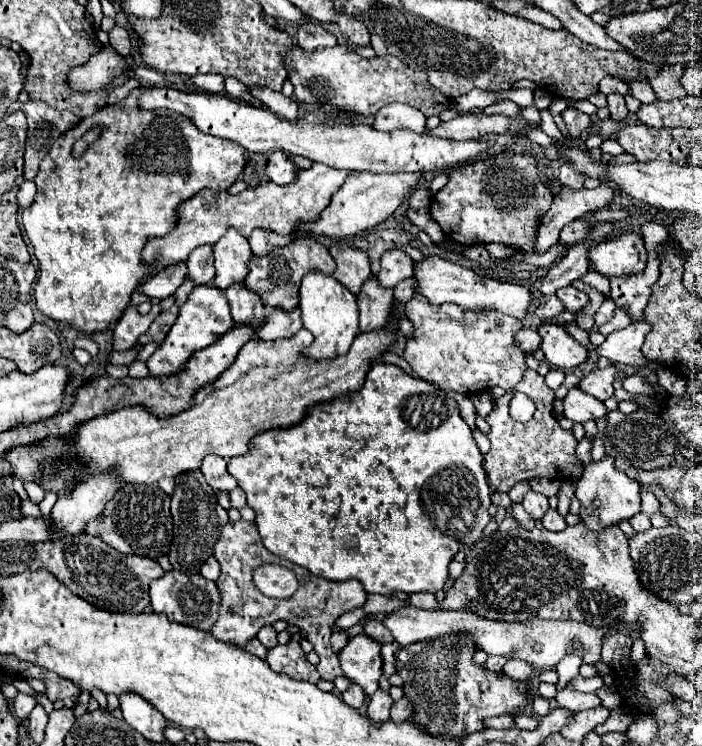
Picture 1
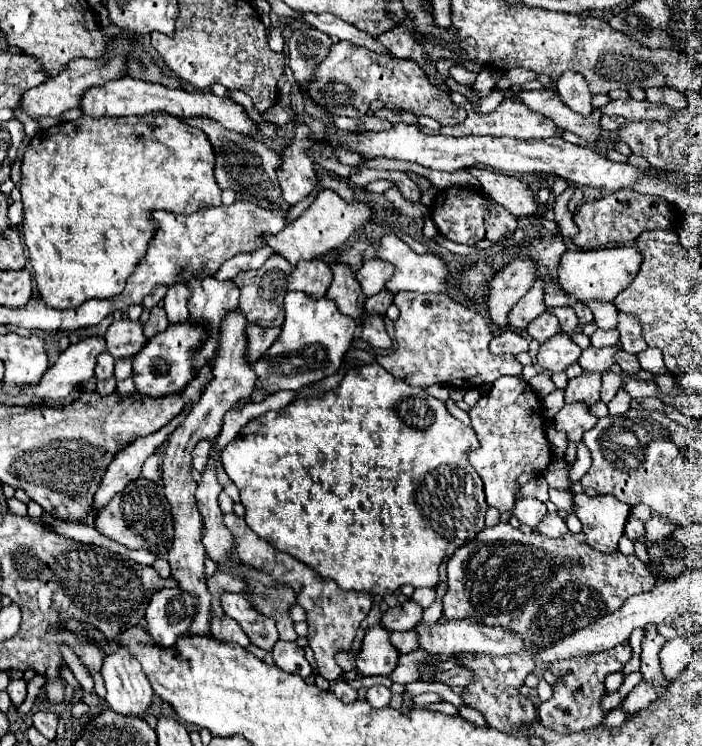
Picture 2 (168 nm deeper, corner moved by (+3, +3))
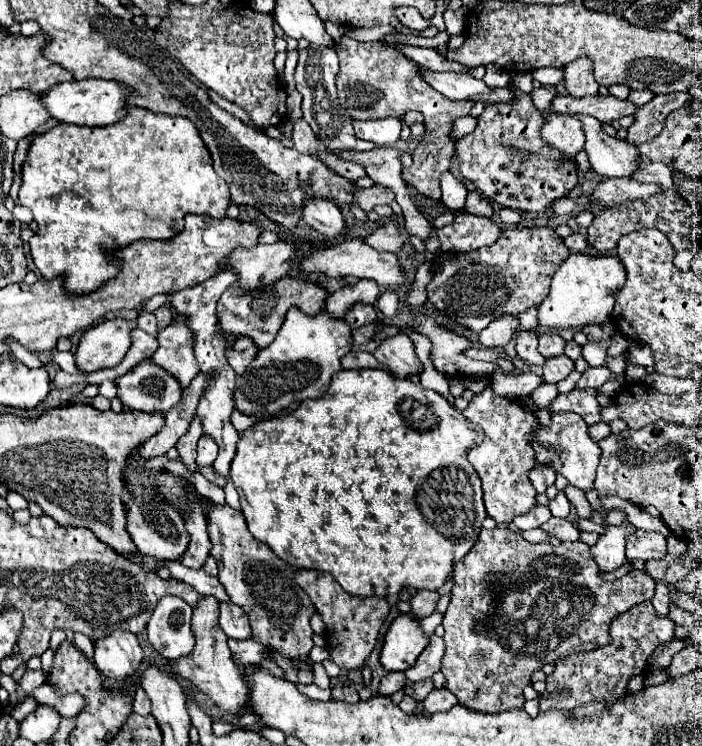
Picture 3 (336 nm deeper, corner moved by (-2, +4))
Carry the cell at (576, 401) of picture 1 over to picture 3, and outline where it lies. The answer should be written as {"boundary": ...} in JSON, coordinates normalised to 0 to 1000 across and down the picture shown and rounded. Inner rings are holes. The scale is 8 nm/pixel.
{"boundary":[[[786,552],[783,574],[772,579],[772,590],[761,590],[761,598],[764,598],[764,617],[772,622],[783,622],[795,635],[806,638],[806,643],[815,651],[826,657],[838,657],[846,651],[846,638],[849,638],[858,603],[838,582],[838,568],[832,568],[826,558],[806,555],[806,552]]]}

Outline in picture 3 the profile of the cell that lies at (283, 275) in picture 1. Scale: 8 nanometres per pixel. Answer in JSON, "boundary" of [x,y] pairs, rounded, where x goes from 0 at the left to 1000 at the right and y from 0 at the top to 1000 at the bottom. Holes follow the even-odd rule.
{"boundary":[[[407,370],[396,375],[393,381],[385,381],[382,386],[370,386],[370,391],[342,391],[342,386],[330,381],[311,402],[311,437],[322,448],[356,450],[370,466],[379,466],[390,456],[393,442],[405,432],[407,416],[413,410],[425,410],[433,421],[447,424],[462,413],[464,399],[467,399],[464,386],[459,386],[456,381],[444,375],[422,373],[422,370]]]}

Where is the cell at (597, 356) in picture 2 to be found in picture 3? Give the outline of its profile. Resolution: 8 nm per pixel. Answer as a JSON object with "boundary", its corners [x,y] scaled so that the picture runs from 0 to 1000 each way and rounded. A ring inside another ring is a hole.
{"boundary":[[[838,491],[838,496],[829,501],[821,520],[855,520],[869,504],[872,504],[872,499],[866,499],[863,491],[852,491],[852,493]]]}

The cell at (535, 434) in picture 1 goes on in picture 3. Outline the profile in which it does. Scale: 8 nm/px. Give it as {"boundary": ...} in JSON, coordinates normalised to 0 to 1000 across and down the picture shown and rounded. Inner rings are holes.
{"boundary":[[[698,517],[675,531],[667,547],[658,552],[670,566],[681,568],[689,576],[689,592],[667,609],[670,622],[687,641],[689,676],[695,692],[701,692],[709,702],[732,697],[732,692],[752,686],[764,678],[764,657],[752,641],[752,630],[764,622],[764,606],[758,590],[769,566],[761,555],[752,555],[744,536],[724,536],[707,528]]]}

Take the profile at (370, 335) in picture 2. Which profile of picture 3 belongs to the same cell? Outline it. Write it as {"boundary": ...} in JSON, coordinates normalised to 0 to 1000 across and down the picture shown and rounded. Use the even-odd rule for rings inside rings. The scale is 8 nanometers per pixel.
{"boundary":[[[578,448],[544,456],[541,464],[533,469],[533,477],[570,507],[578,504],[593,507],[595,499],[601,499],[598,483],[590,472],[590,458]]]}

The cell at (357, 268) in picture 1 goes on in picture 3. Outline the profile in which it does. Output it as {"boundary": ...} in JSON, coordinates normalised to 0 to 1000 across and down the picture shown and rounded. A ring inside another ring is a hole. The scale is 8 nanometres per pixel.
{"boundary":[[[507,405],[507,408],[493,418],[493,424],[490,424],[490,426],[493,426],[493,432],[496,432],[501,440],[510,440],[510,437],[519,437],[519,434],[533,432],[538,424],[536,424],[533,410]]]}

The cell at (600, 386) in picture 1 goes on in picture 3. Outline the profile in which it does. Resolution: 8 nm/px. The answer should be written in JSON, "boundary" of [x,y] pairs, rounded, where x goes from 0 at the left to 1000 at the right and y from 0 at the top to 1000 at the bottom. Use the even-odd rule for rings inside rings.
{"boundary":[[[815,523],[809,528],[795,528],[795,534],[786,539],[786,552],[821,552],[826,555],[838,568],[855,566],[855,542],[849,536],[852,525],[826,525]]]}

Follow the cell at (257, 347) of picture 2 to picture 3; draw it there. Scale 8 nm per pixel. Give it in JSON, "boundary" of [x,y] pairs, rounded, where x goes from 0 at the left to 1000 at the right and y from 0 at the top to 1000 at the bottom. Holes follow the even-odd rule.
{"boundary":[[[348,450],[348,453],[336,456],[333,469],[322,472],[322,480],[325,480],[328,491],[333,493],[333,499],[345,501],[345,499],[350,499],[356,485],[365,480],[365,472],[370,472],[370,466],[365,466],[365,461],[359,461],[359,456],[353,456],[353,450]]]}

